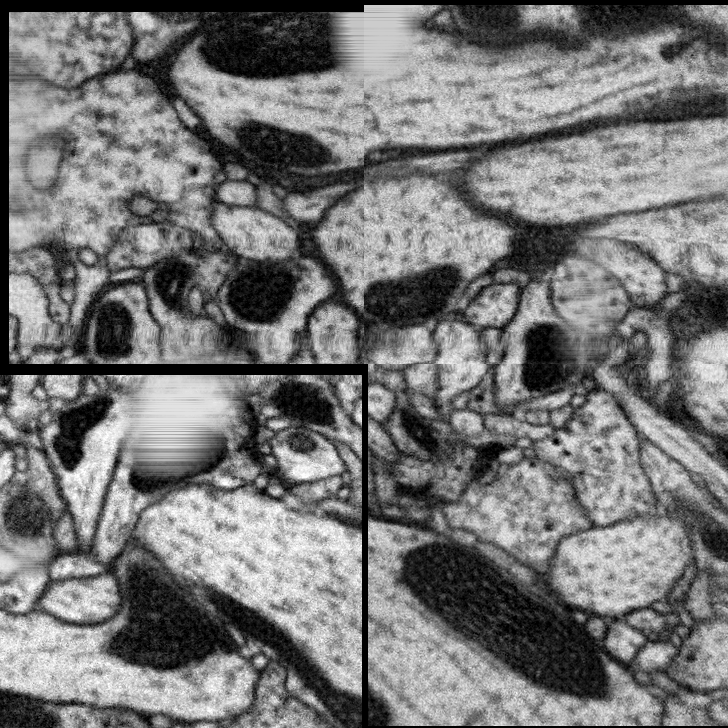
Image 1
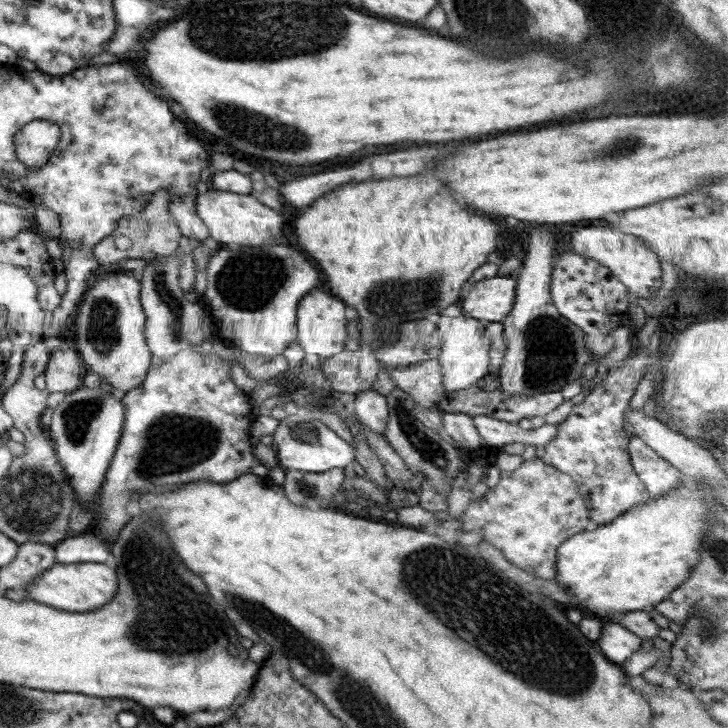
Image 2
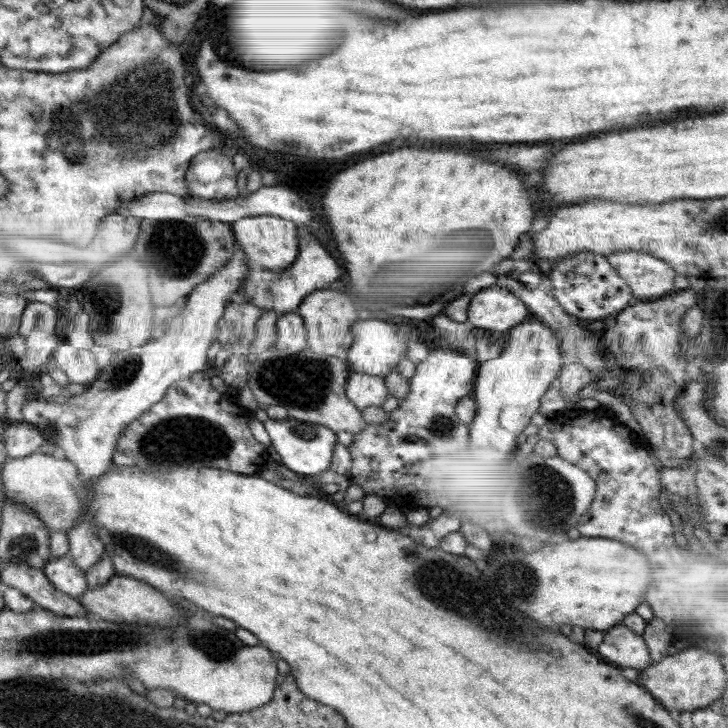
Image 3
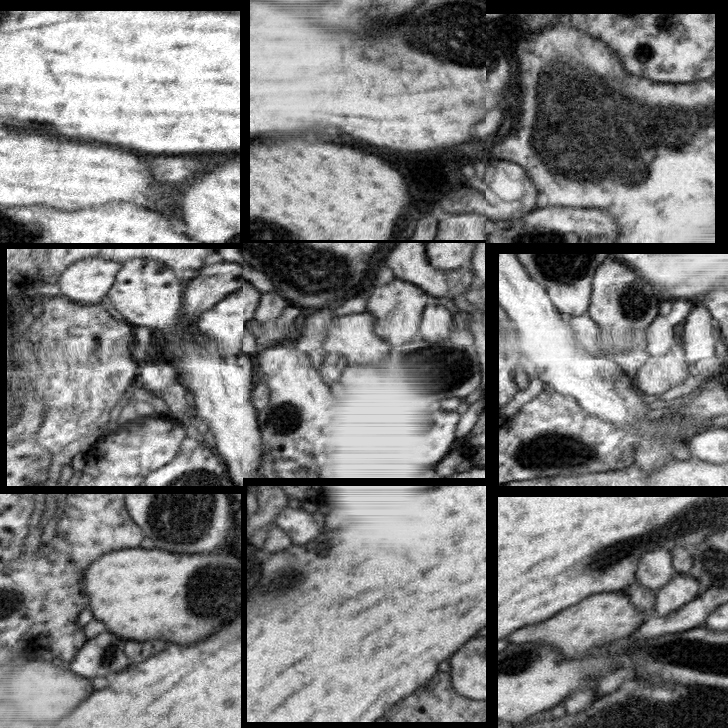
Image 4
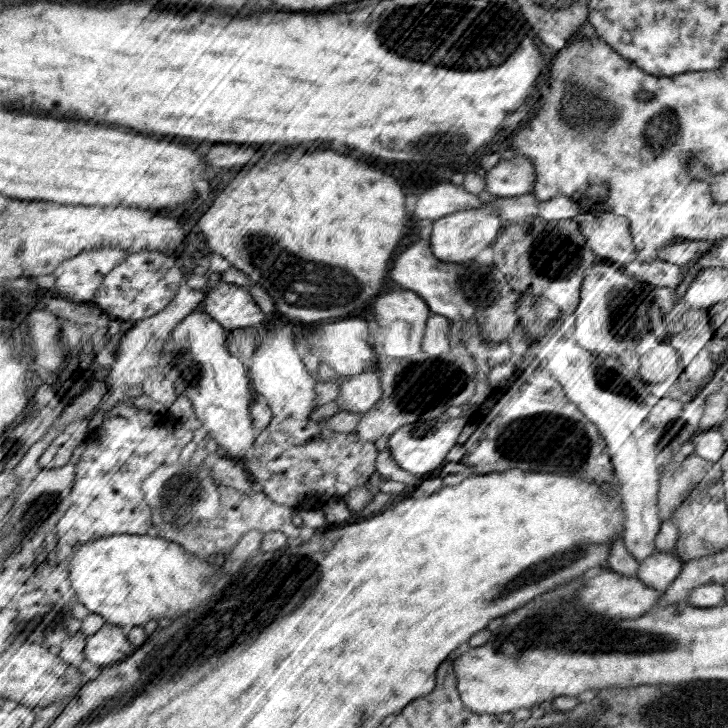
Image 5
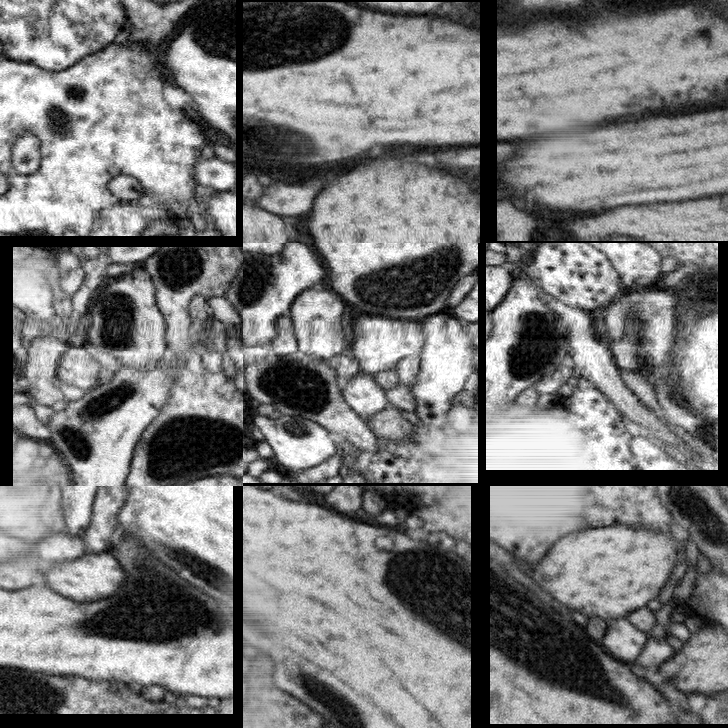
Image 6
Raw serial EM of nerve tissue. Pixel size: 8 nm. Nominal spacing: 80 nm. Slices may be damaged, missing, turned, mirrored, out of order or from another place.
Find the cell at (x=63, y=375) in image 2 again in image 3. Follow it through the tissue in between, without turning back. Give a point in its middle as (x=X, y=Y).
(x=80, y=366)

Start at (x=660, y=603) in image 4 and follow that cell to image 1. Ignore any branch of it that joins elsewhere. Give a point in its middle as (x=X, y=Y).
(x=70, y=565)

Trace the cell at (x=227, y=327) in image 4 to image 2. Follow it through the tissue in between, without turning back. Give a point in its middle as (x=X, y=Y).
(x=491, y=300)

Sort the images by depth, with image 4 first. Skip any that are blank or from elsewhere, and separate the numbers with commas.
4, 3, 5, 6, 1, 2

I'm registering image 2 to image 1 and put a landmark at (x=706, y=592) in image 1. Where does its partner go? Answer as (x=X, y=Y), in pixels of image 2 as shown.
(x=702, y=595)

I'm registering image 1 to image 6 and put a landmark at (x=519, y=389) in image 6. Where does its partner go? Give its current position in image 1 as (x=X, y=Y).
(x=533, y=401)

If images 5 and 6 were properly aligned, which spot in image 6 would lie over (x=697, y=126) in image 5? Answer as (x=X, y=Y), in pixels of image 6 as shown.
(x=23, y=119)

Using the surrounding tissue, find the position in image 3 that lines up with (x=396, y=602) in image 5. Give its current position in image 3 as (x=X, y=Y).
(x=331, y=602)

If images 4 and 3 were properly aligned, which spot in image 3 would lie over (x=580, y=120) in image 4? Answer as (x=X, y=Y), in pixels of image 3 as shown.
(x=134, y=107)

